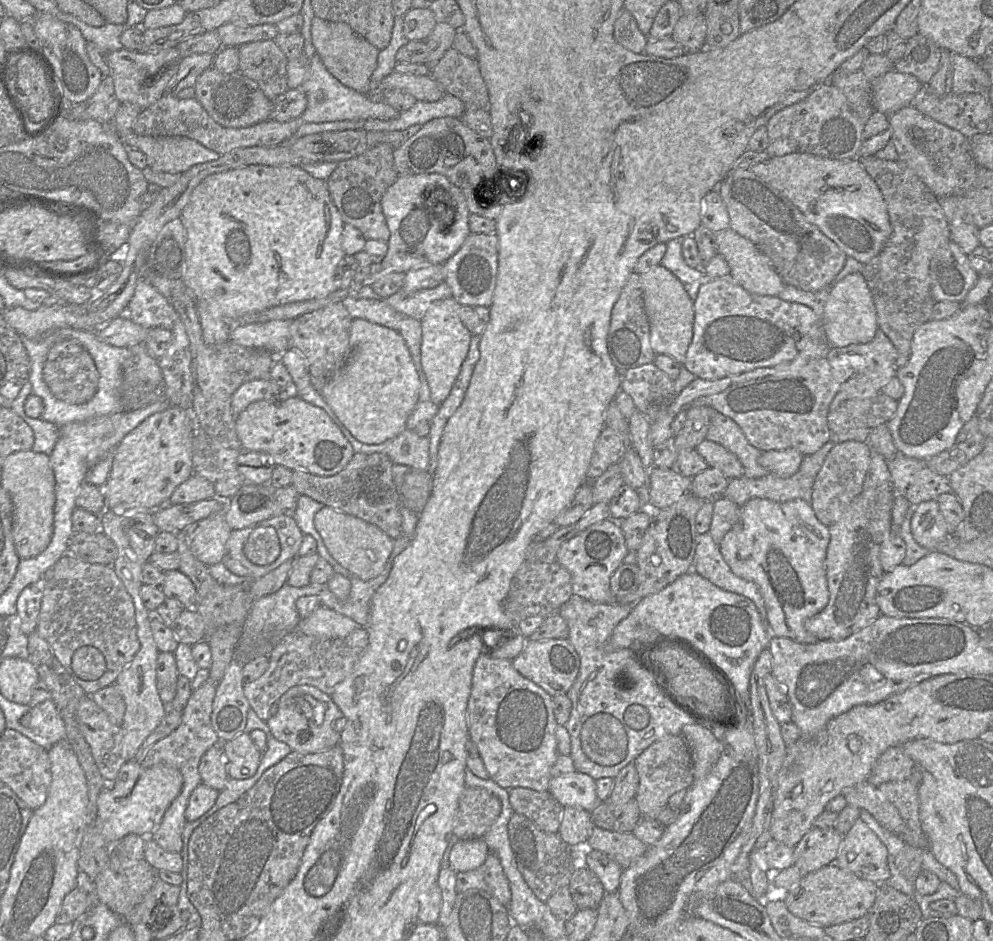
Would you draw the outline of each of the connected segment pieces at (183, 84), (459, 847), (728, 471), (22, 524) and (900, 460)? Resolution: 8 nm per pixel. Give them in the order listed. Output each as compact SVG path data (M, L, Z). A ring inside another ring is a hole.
M198 53L182 58L178 71L167 86L166 94L177 96L184 88L194 87L197 78L213 65L214 54Z
M482 838L458 840L449 854L449 867L455 871L467 872L481 866L489 853Z
M704 439L695 450L704 458L708 467L720 470L727 478L743 476L744 470L740 460L722 445Z
M32 450L9 455L3 463L1 484L13 504L15 550L20 559L36 557L48 547L54 531L55 477L49 455Z
M897 451L895 457L887 461L887 465L891 474L891 486L895 494L907 498L912 506L916 506L923 501L936 500L942 493L953 492L949 476L931 470L925 460L907 457Z

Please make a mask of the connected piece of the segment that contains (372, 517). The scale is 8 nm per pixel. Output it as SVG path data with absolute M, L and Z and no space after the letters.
M354 453L346 466L333 476L318 476L292 470L291 485L299 495L308 496L324 506L356 516L379 527L392 539L401 533L400 494L392 474L393 462L383 453Z

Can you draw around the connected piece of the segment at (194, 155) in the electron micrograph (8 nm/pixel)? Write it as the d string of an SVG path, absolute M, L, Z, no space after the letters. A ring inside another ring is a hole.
M132 132L120 137L128 149L138 149L146 155L147 166L155 172L184 173L192 166L218 160L220 154L198 141L184 136L141 136Z

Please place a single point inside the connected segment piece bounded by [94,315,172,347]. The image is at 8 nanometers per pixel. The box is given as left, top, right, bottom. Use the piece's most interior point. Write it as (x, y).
(121, 331)

